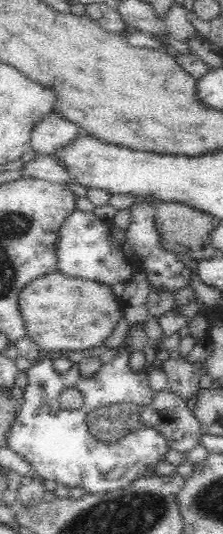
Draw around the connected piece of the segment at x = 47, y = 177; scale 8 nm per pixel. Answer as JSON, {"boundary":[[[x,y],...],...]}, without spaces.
{"boundary":[[[36,154],[31,161],[20,166],[20,171],[22,171],[22,176],[26,178],[32,177],[55,183],[74,183],[74,179],[64,169],[64,165],[58,159],[52,157],[52,155]]]}

